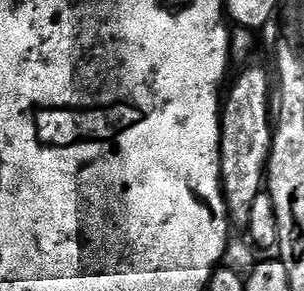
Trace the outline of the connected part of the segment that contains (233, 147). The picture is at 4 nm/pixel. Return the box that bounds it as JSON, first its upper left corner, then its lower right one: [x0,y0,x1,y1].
[221,65,273,231]

